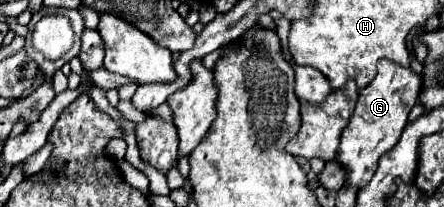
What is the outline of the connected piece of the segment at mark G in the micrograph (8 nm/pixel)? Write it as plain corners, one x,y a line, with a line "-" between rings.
389,59
379,61
377,69
377,77
371,81
371,85
359,93
353,117
341,135
341,145
335,161
347,173
347,187
365,187
371,181
377,171
379,157
395,147
407,125
409,111
417,103
417,93
421,87
421,77
417,73
413,73
409,67
399,67

